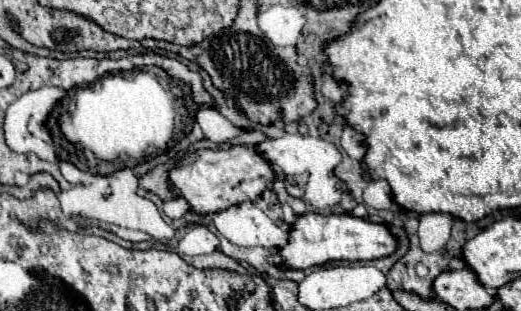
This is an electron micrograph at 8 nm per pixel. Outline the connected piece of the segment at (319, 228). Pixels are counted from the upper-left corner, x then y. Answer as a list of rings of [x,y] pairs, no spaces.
[[[349,212],[335,214],[305,214],[293,224],[291,240],[281,248],[283,266],[287,268],[311,268],[325,266],[329,262],[369,262],[387,258],[397,250],[397,236],[391,234],[387,224],[369,222]]]

